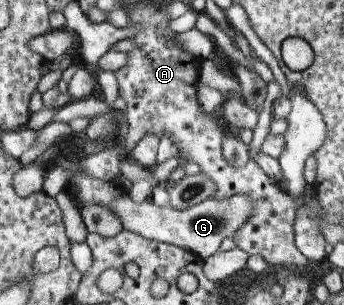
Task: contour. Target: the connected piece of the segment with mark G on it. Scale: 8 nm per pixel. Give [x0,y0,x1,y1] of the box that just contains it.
[109,192,256,260]

